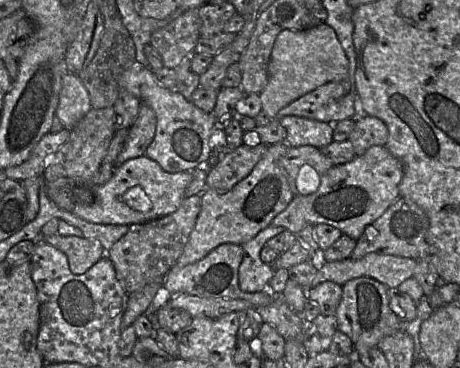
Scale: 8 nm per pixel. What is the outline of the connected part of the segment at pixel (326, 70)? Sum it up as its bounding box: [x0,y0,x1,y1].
[260,22,349,118]

